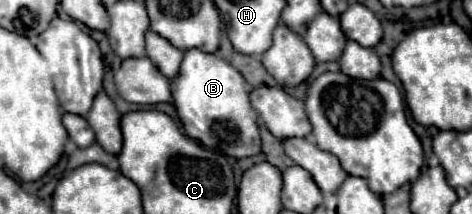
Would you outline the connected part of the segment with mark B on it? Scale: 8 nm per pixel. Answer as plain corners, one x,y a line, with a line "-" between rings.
190,49
184,53
178,75
180,77
172,85
172,97
182,125
190,137
196,137
196,141
208,149
222,151
236,159
260,151
260,131
256,123
258,113
252,109
248,99
250,85
228,61
200,49

